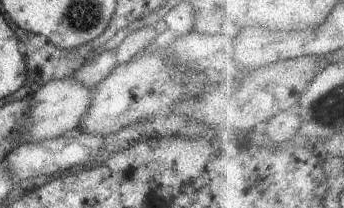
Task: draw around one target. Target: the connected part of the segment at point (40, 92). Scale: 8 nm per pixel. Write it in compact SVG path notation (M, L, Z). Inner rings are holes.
M75 76L62 80L51 80L35 90L31 95L28 119L18 128L16 140L21 143L38 142L60 138L67 131L80 125L80 119L89 111L92 89L81 83Z

